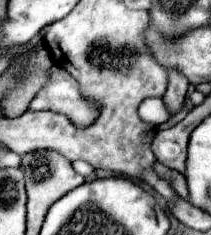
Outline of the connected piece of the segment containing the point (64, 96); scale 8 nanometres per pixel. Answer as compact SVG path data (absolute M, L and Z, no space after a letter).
M60 66L52 68L48 84L38 92L38 96L28 106L28 110L32 112L40 110L60 112L68 116L72 124L76 124L78 128L90 126L100 114L100 108L102 108L100 104L82 96L78 82Z

